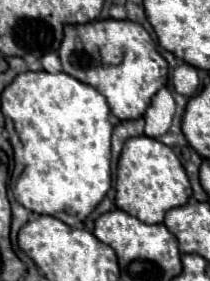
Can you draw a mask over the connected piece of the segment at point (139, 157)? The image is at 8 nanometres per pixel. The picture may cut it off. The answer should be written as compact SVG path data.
M149 136L127 138L117 162L115 206L127 214L139 218L145 224L163 222L167 210L183 206L191 196L191 184L187 172L175 152Z

